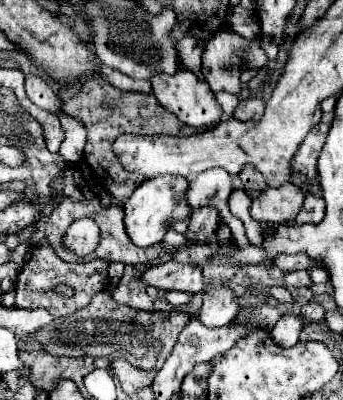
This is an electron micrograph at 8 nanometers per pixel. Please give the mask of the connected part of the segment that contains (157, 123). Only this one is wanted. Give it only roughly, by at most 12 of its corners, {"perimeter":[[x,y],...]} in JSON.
{"perimeter":[[87,81],[65,113],[87,129],[87,159],[107,169],[115,201],[127,201],[141,175],[111,149],[123,133],[193,135],[153,93]]}

